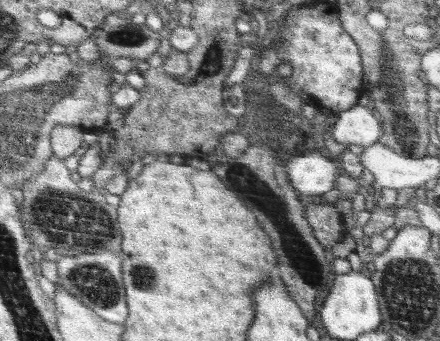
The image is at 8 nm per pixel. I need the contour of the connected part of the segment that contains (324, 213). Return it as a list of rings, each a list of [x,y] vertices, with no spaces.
[[[307,204],[304,206],[304,217],[313,229],[314,237],[321,243],[324,250],[330,254],[331,246],[344,234],[342,212],[339,206]]]

